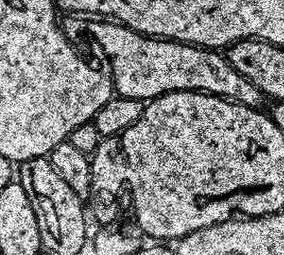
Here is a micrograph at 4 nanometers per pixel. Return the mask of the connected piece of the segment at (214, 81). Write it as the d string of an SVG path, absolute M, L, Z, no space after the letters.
M119 20L107 21L90 23L88 34L96 38L101 52L112 65L110 77L117 95L151 100L166 92L193 90L241 102L243 106L260 108L265 105L265 94L246 80L220 50L209 50L206 46L175 42L169 38L151 38L149 34L138 32Z

